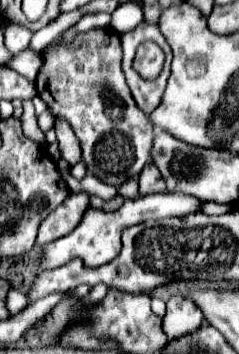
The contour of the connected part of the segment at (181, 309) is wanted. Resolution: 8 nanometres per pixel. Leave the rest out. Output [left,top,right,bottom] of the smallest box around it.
[163,295,203,337]

